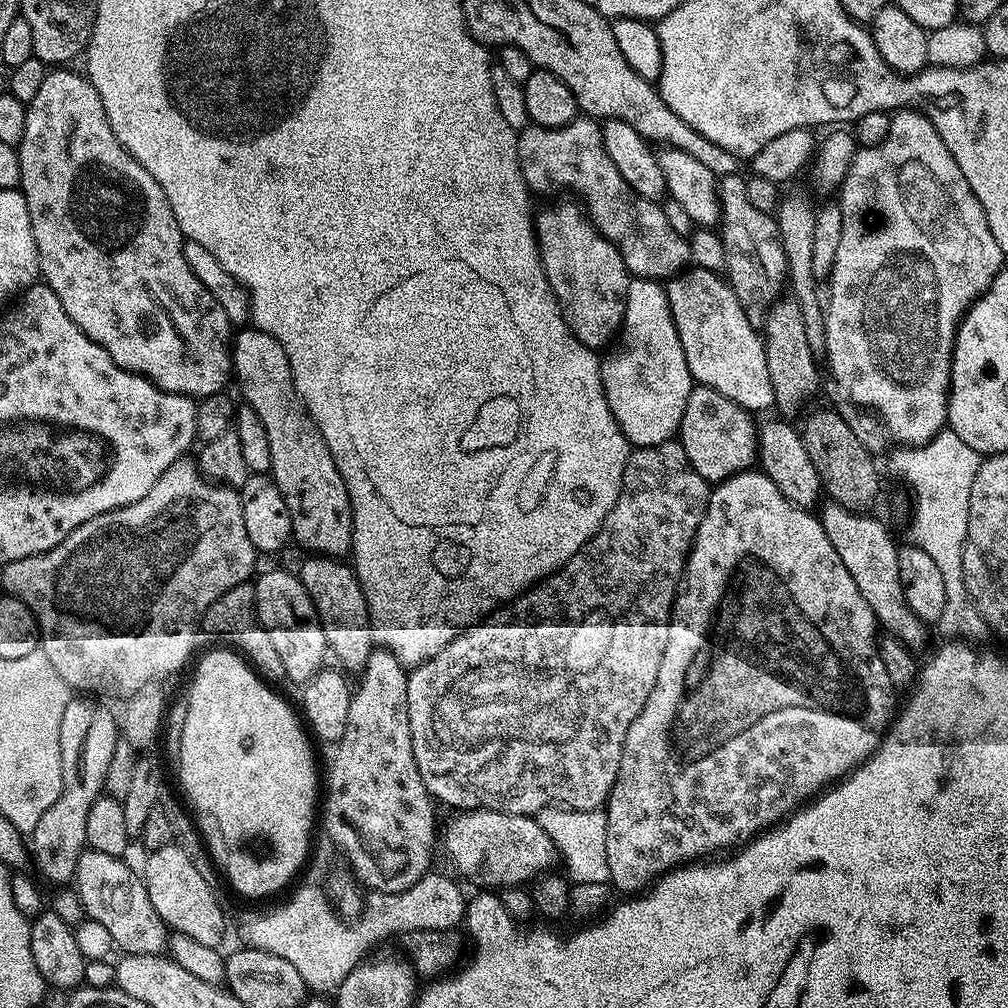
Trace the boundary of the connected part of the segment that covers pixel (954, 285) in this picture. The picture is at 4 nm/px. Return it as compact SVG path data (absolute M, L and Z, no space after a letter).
M900 110L892 116L890 134L878 146L869 148L857 147L852 155L850 166L846 170L843 182L838 189L838 203L842 210L842 230L839 239L837 257L834 261L829 296L826 296L826 359L832 367L832 376L840 383L840 388L856 404L869 408L880 415L884 428L900 444L904 446L922 446L927 440L933 440L939 432L945 431L948 422L948 395L952 390L953 352L956 349L956 335L965 312L972 303L994 282L1000 269L1005 267L1006 254L1002 246L998 246L998 238L990 230L990 222L986 222L986 214L974 198L974 190L970 190L970 182L958 170L958 162L946 150L946 142L938 138L938 130L920 112Z

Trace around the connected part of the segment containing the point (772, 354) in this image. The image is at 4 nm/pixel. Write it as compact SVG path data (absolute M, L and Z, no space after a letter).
M790 298L777 303L770 316L766 333L768 338L762 344L766 380L772 383L772 396L776 399L776 408L781 417L793 418L816 396L820 388L820 374L816 370L817 360L810 346L806 343L806 334L802 327L802 314L798 314L798 306Z

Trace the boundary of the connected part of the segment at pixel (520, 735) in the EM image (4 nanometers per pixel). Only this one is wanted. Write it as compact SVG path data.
M673 438L649 448L636 448L626 462L620 493L604 524L584 543L578 554L568 559L561 571L553 572L529 588L523 596L517 596L499 614L463 629L434 658L411 669L408 674L408 717L410 738L414 742L414 762L418 762L422 782L426 782L433 797L441 796L452 807L460 808L458 810L485 808L491 812L509 812L519 816L535 813L541 804L547 802L561 802L587 810L597 809L607 799L618 774L626 730L630 730L630 722L634 722L640 713L658 678L658 666L662 666L676 593L682 587L688 554L708 509L709 491L709 481L704 480L694 466L690 466L690 458L686 458L686 450L679 439Z

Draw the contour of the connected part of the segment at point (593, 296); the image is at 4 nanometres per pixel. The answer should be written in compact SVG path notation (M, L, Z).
M570 212L537 215L534 223L542 266L560 303L562 318L566 318L566 326L587 348L603 349L619 332L624 320L630 275L623 258L586 220L579 220Z

